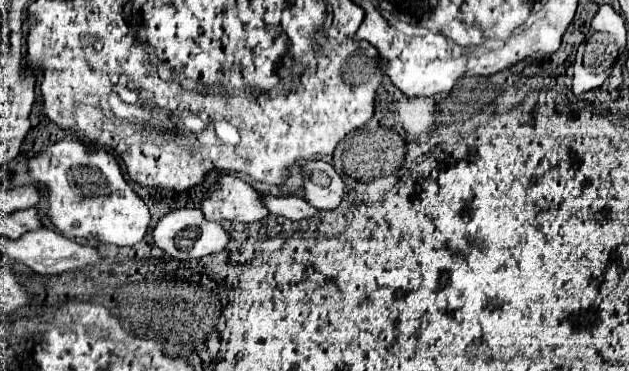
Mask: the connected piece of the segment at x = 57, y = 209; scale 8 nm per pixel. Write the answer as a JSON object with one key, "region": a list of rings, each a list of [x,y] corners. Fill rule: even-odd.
{"region":[[[66,137],[54,145],[46,147],[40,155],[32,157],[28,167],[32,173],[32,183],[36,183],[44,191],[48,191],[48,199],[50,199],[48,215],[52,217],[52,223],[60,229],[60,233],[64,233],[66,237],[98,239],[102,243],[112,243],[112,245],[136,245],[144,239],[150,219],[152,219],[148,205],[126,183],[118,161],[108,151],[86,147],[78,139]]]}

